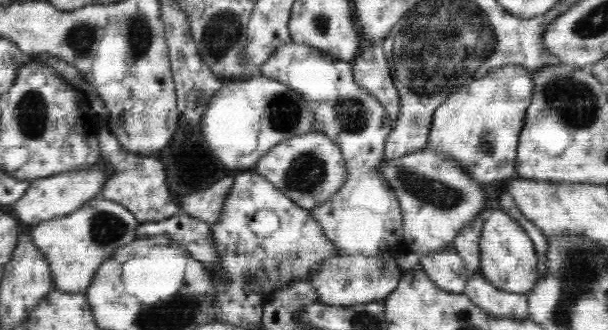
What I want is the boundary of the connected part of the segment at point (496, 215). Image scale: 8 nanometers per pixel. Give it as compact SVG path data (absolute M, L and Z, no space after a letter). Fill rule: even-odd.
M500 208L489 209L485 216L479 245L478 274L484 275L494 287L503 291L528 293L532 290L538 280L538 257L530 235L518 221Z

